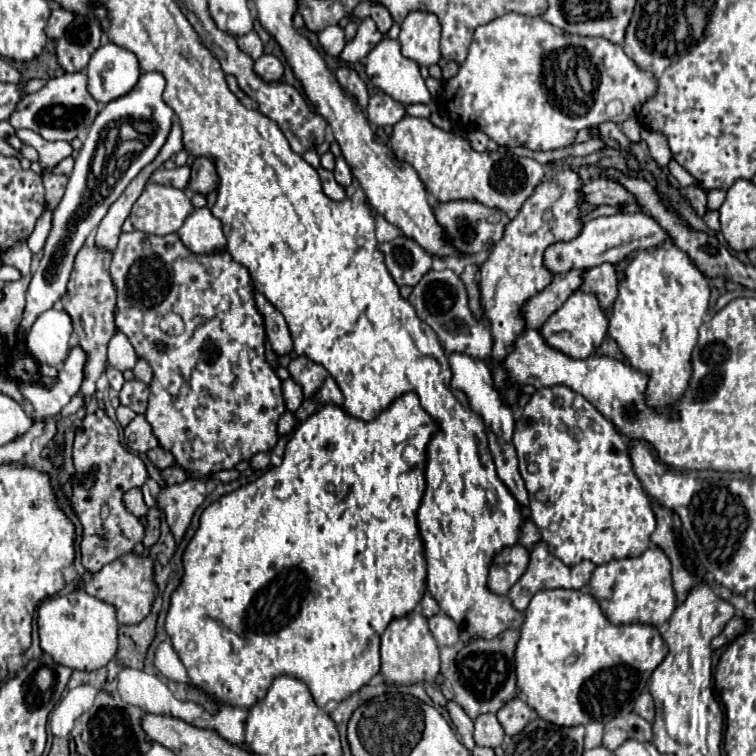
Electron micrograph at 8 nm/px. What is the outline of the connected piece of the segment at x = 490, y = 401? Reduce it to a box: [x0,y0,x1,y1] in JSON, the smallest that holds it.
[448,352,530,506]

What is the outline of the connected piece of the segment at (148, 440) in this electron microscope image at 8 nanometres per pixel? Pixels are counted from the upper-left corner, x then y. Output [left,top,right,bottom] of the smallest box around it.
[124,414,158,452]

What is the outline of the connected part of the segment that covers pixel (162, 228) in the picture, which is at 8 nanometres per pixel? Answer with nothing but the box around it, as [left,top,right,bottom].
[130,182,194,236]

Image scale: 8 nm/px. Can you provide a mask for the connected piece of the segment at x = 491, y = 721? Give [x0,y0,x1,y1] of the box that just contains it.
[474,714,504,748]

